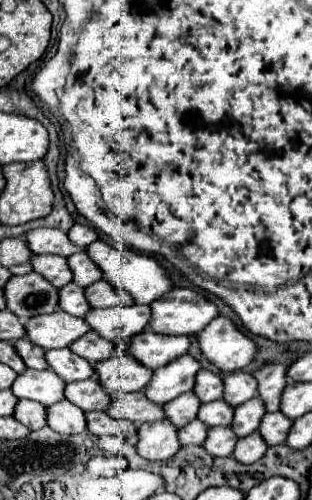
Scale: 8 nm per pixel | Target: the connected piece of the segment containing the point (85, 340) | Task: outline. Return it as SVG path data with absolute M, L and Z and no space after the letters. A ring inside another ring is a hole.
M89 331L87 335L71 343L71 351L83 359L85 357L109 357L111 353L115 353L115 343L99 337L95 331Z

